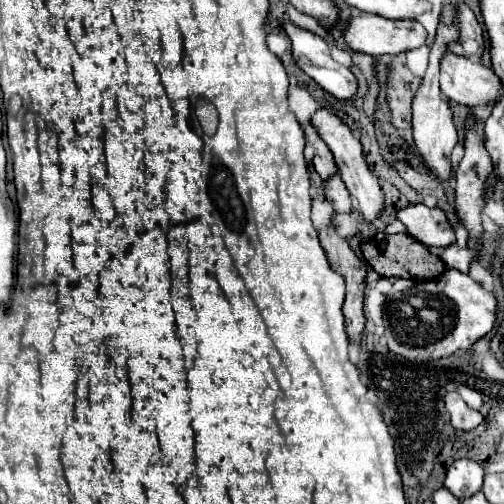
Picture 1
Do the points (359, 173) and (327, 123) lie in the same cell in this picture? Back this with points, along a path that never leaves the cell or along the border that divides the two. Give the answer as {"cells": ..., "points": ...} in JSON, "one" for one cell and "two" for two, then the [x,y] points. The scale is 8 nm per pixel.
{"cells":"one","points":[[341,149]]}

